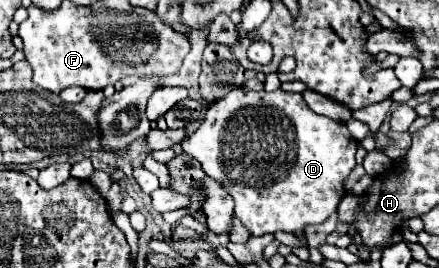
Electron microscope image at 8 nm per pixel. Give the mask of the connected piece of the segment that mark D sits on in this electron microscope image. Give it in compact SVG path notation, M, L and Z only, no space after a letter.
M237 87L207 109L201 127L181 145L189 157L201 163L201 169L211 179L217 179L217 183L229 191L235 201L235 215L251 235L275 231L295 233L309 223L327 221L337 211L337 205L345 195L345 177L357 165L355 153L359 143L347 131L345 123L313 113L301 97L303 95L299 93L287 93L283 89L267 93Z

